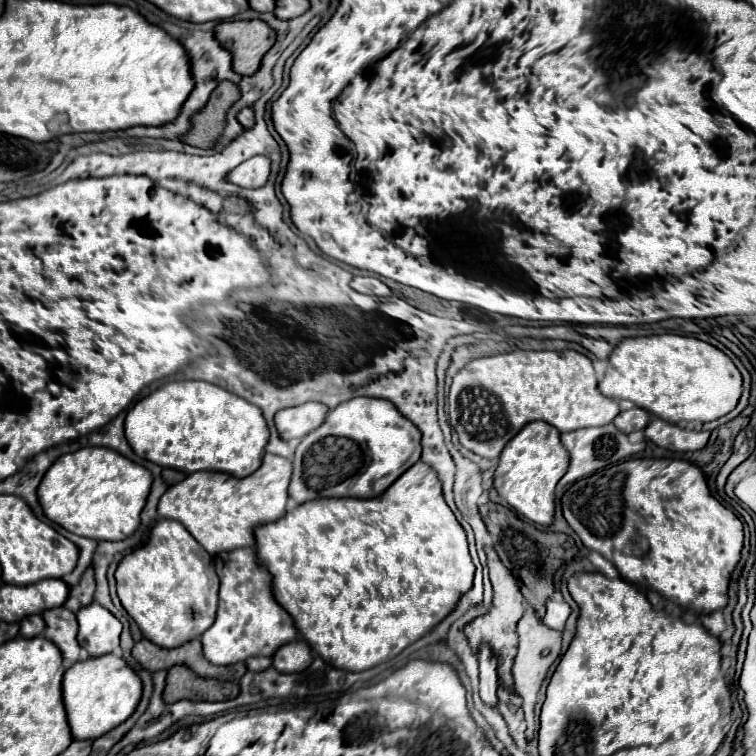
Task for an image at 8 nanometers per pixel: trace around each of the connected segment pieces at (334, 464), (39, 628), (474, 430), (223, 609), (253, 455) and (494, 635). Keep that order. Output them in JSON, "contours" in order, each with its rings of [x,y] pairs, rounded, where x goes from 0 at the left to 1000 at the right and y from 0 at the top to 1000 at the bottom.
{"contours":[[[[468,525],[450,533],[442,544],[434,544],[431,557],[397,583],[386,607],[386,636],[381,652],[394,668],[423,657],[500,657],[537,620],[556,610],[556,597],[556,570],[516,530]]],[[[37,813],[26,824],[26,837],[29,837],[29,843],[50,843],[58,837],[58,829],[61,829],[61,824],[53,813]]],[[[757,462],[683,464],[624,475],[611,485],[593,517],[593,557],[619,597],[656,607],[667,589],[701,557],[722,557],[741,573],[807,560],[820,536],[791,517],[783,478]]],[[[333,724],[310,726],[283,737],[286,758],[291,763],[291,798],[283,827],[267,840],[270,866],[283,880],[310,880],[328,869],[360,869],[376,851],[392,848],[392,829],[386,816],[362,795],[357,776],[357,758],[339,745]]],[[[225,504],[214,509],[212,515],[201,517],[196,525],[185,528],[167,549],[164,557],[167,581],[175,591],[175,597],[201,610],[212,618],[235,620],[241,626],[257,626],[257,623],[294,623],[310,631],[328,631],[336,626],[349,602],[349,591],[354,586],[354,565],[347,552],[347,544],[328,530],[320,530],[315,522],[280,509],[275,504]]],[[[643,718],[640,729],[643,729],[643,737],[646,737],[648,769],[651,769],[651,776],[653,776],[653,800],[651,800],[651,806],[643,813],[624,819],[616,827],[614,835],[616,835],[616,843],[622,845],[622,853],[638,853],[638,851],[643,851],[643,853],[651,856],[653,866],[659,869],[659,896],[661,896],[661,901],[672,911],[680,911],[680,903],[677,903],[677,880],[680,880],[680,869],[683,869],[683,858],[685,858],[683,824],[693,813],[693,790],[688,784],[688,769],[677,761],[675,753],[667,750],[667,745],[659,739],[653,724],[648,718]]]]}

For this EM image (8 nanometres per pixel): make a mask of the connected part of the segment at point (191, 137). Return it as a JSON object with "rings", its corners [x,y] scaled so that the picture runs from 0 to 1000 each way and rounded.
{"rings":[[[304,107],[288,110],[272,142],[254,155],[251,171],[243,179],[238,179],[238,187],[254,194],[267,194],[267,197],[280,194],[294,176],[299,147],[307,142],[307,136],[315,134],[315,128],[317,128],[317,118],[310,110]]]}

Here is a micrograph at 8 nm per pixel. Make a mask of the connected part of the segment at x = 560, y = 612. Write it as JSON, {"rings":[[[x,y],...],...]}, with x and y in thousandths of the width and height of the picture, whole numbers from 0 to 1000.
{"rings":[[[730,790],[730,792],[725,792],[725,798],[722,798],[722,813],[720,813],[717,821],[720,821],[725,829],[733,829],[735,835],[743,835],[751,813],[754,813],[751,798],[749,798],[746,792],[733,792],[733,790]]]}

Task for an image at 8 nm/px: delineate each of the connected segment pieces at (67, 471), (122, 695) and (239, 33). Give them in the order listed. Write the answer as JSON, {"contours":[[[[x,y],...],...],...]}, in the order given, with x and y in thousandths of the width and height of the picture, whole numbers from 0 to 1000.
{"contours":[[[[108,591],[77,604],[50,644],[58,681],[93,705],[127,716],[159,716],[185,694],[185,676],[198,652],[201,628],[188,615],[140,591]]],[[[151,864],[101,874],[85,890],[85,935],[98,978],[130,978],[161,954],[167,954],[188,919],[185,896]]],[[[341,25],[294,28],[283,38],[283,49],[296,65],[304,65],[315,99],[336,99],[352,67],[362,60],[360,52],[365,52],[365,41]]]]}

